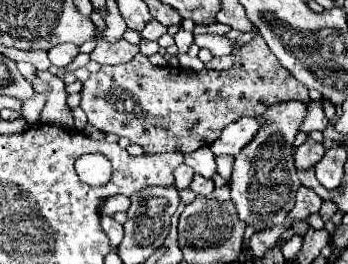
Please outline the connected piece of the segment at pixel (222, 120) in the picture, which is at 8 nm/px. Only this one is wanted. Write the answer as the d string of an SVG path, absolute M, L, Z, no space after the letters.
M256 36L254 40L246 42L242 50L236 54L236 62L228 70L186 70L186 68L170 68L170 66L152 66L150 60L142 54L136 54L130 62L118 66L102 66L96 74L92 74L82 86L82 100L80 108L86 112L88 122L106 132L124 136L134 144L140 144L146 154L156 152L192 152L202 146L210 146L220 132L242 118L244 114L262 114L272 104L300 100L304 102L306 86L298 82L270 52L264 38Z

